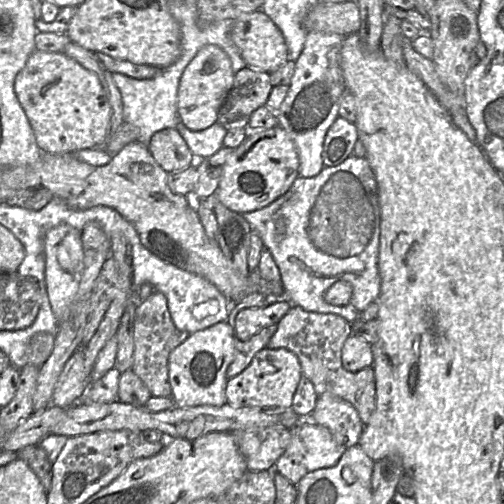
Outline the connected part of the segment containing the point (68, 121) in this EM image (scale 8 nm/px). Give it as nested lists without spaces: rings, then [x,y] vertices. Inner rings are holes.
[[[35,50],[14,80],[14,91],[22,106],[36,142],[43,153],[73,154],[76,151],[103,148],[109,138],[112,108],[99,78],[64,53]]]

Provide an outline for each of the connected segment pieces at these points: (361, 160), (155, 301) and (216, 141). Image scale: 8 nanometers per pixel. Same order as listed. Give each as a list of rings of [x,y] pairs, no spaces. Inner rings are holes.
[[[352,154],[340,165],[326,167],[314,177],[302,177],[299,175],[293,182],[290,189],[282,196],[277,198],[270,205],[248,213],[241,213],[250,224],[252,231],[256,231],[263,240],[264,246],[271,252],[281,274],[281,279],[284,287],[285,297],[292,305],[299,306],[309,312],[317,312],[324,314],[337,314],[343,317],[349,323],[353,323],[359,313],[365,310],[372,302],[376,302],[381,291],[381,278],[378,267],[378,256],[380,247],[380,224],[381,210],[378,199],[378,185],[375,174],[365,157],[357,157]],[[338,281],[345,281],[351,284],[353,294],[350,303],[346,306],[335,306],[327,303],[324,300],[326,290]]]
[[[160,291],[141,302],[136,309],[134,322],[134,362],[132,370],[137,374],[155,397],[171,397],[168,359],[170,353],[191,334],[179,330],[170,315],[166,296]]]
[[[180,120],[177,125],[195,158],[208,158],[216,154],[222,147],[228,131],[220,124],[214,123],[202,131],[192,131]]]

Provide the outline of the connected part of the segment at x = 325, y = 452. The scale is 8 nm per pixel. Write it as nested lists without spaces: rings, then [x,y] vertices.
[[[301,419],[290,429],[291,440],[285,452],[279,457],[274,470],[295,486],[309,472],[335,466],[346,451],[346,447],[336,441],[333,434],[324,426],[308,419]]]

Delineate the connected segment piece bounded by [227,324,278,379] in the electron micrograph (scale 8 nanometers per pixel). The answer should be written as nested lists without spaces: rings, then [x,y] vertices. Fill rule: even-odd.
[[[278,324],[263,328],[247,341],[234,338],[235,358],[227,370],[227,378],[233,378],[248,367],[254,356],[266,348],[270,339],[277,331]]]

